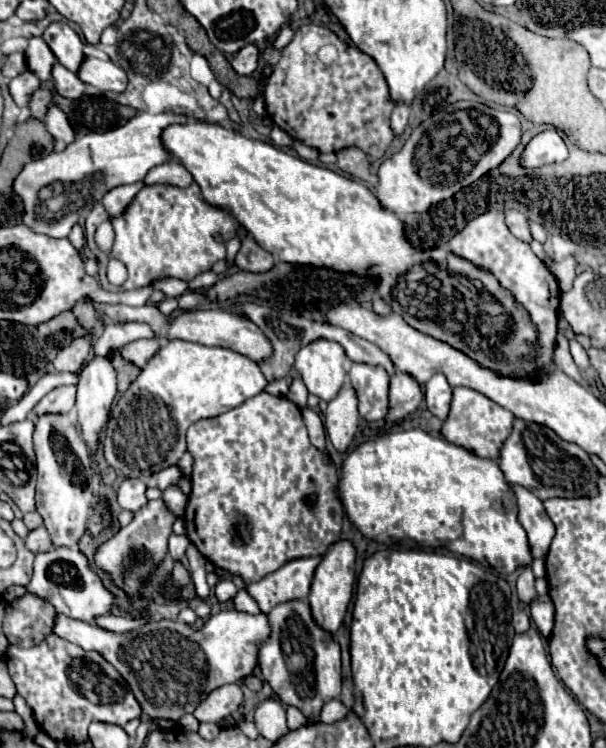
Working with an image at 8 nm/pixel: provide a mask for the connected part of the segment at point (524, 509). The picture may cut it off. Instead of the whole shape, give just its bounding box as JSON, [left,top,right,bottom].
[510,486,554,560]

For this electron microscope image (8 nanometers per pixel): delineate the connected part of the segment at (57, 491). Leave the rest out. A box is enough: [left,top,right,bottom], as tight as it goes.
[34,414,94,548]

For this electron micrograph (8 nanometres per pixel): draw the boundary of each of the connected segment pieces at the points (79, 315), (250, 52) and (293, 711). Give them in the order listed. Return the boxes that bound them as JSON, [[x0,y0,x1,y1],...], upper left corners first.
[[72,300,98,332],[230,44,258,76],[288,706,306,730]]

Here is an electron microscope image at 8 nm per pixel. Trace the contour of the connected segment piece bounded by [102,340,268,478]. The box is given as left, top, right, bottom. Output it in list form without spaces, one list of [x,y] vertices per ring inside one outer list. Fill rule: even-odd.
[[[170,340],[148,360],[132,386],[122,394],[122,398],[112,406],[110,420],[104,430],[104,460],[124,478],[150,476],[172,464],[178,464],[186,452],[186,430],[190,424],[202,418],[220,416],[244,400],[260,394],[266,388],[268,380],[262,376],[258,364],[234,350],[228,348],[210,348],[184,340]]]

